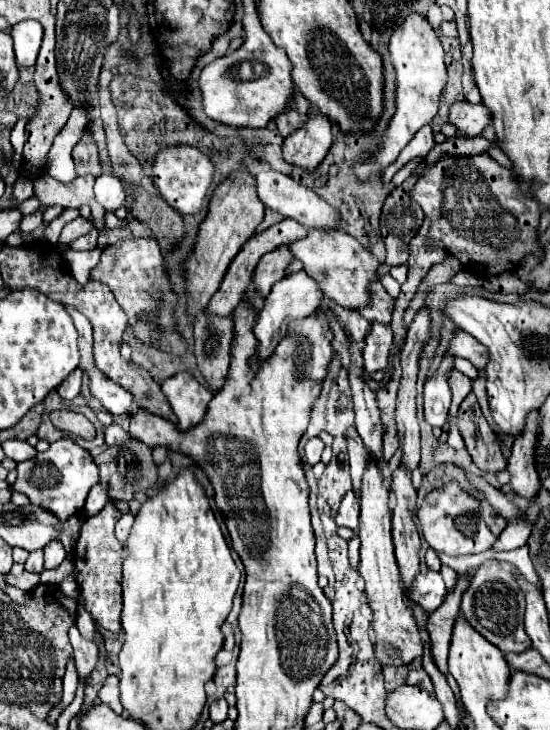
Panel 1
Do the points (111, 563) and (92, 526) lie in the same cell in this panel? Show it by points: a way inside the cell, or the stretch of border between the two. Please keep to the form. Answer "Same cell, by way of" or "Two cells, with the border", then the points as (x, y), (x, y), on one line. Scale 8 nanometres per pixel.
Same cell, by way of (103, 544)

